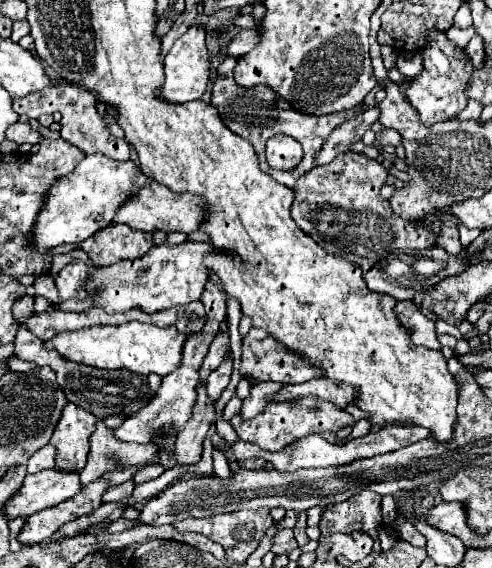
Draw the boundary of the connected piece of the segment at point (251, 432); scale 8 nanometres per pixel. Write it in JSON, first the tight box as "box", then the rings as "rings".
{"box":[231,398,355,452],"rings":[[[297,398],[297,400],[287,400],[287,402],[269,402],[267,408],[263,410],[263,414],[257,414],[251,420],[243,420],[241,414],[235,414],[231,418],[231,426],[235,428],[235,432],[241,440],[253,442],[259,448],[269,450],[269,452],[283,450],[285,446],[289,446],[295,440],[301,440],[303,436],[323,434],[323,432],[331,432],[335,436],[335,442],[341,442],[337,438],[337,432],[347,426],[353,426],[353,424],[355,424],[353,416],[335,408],[335,404],[319,400],[319,398]]]}

